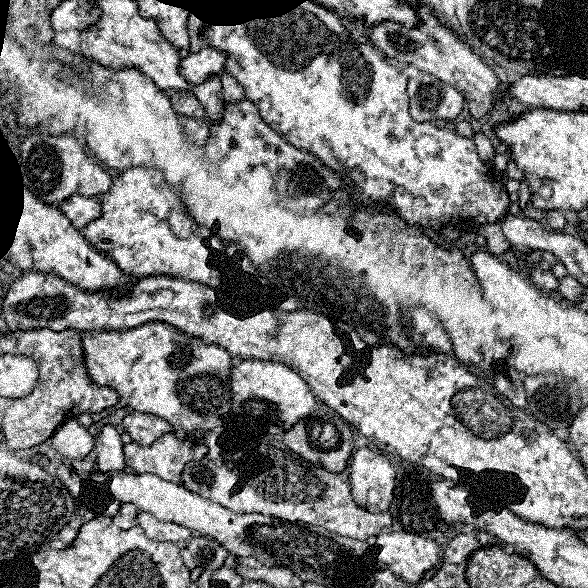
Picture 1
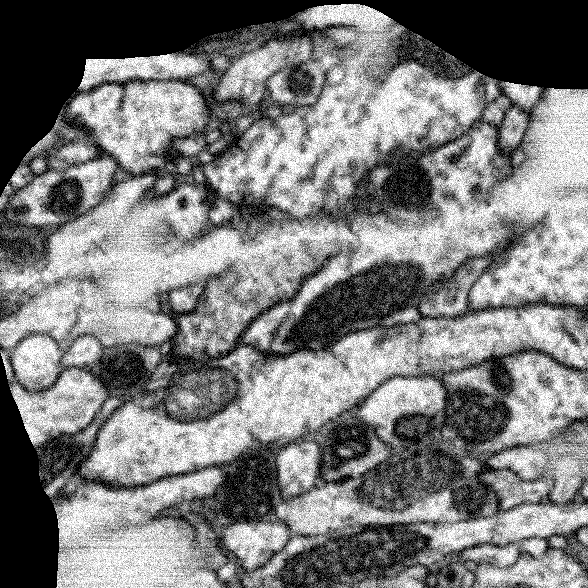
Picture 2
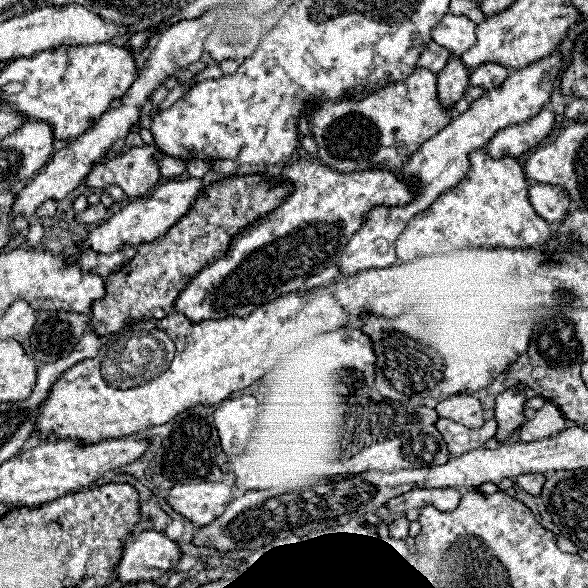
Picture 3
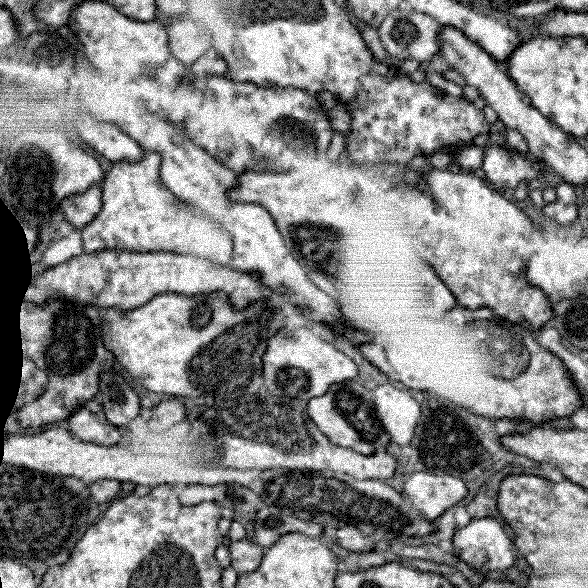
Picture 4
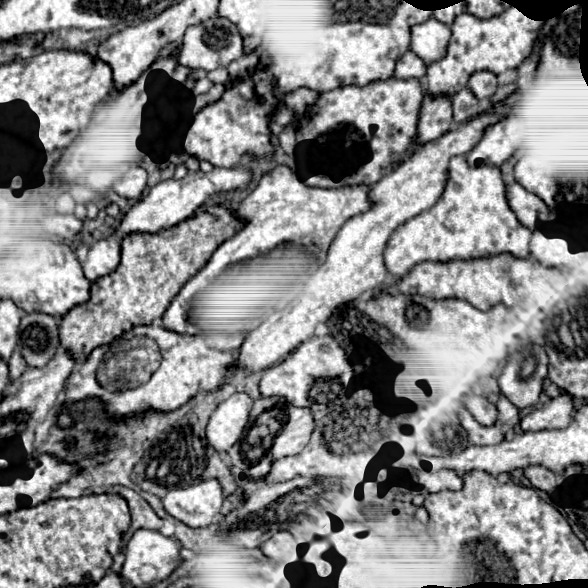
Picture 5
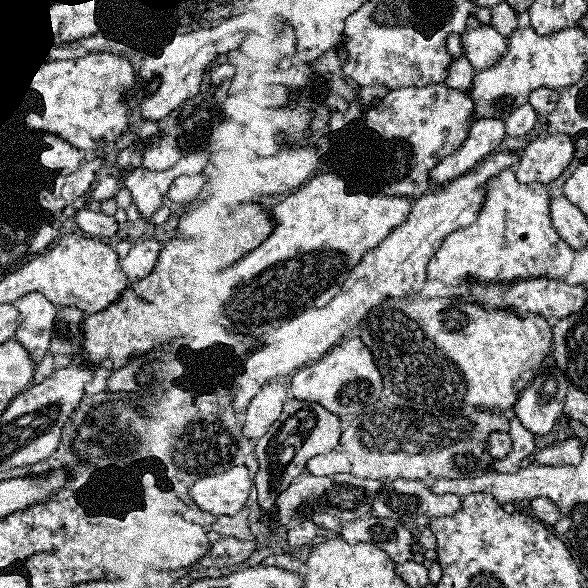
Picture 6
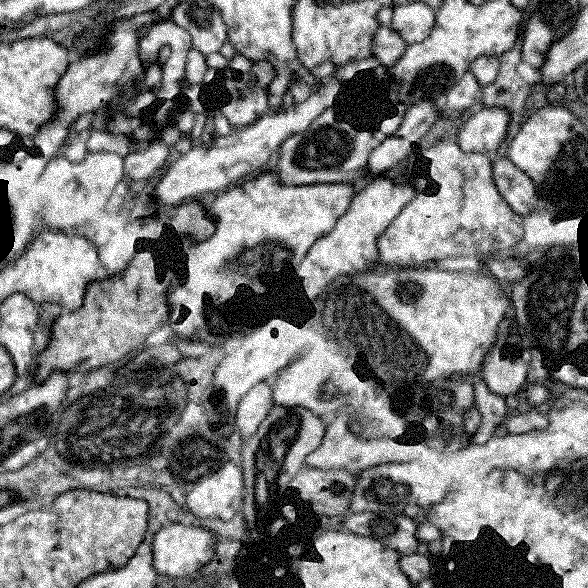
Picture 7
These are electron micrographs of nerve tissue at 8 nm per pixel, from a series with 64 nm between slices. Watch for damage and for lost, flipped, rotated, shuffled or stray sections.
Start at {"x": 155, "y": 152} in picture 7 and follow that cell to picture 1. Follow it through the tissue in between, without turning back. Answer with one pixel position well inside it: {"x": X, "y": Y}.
{"x": 524, "y": 236}

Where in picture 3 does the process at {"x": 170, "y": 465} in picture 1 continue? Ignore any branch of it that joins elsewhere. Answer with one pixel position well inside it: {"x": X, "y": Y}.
{"x": 459, "y": 440}

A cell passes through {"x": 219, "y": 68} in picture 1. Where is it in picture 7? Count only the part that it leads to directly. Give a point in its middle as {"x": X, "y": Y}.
{"x": 413, "y": 23}

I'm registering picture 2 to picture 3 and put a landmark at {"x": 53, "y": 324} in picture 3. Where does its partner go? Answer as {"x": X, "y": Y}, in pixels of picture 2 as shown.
{"x": 119, "y": 355}

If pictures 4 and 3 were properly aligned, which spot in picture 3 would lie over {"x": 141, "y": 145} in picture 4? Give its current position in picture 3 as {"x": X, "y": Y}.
{"x": 482, "y": 141}

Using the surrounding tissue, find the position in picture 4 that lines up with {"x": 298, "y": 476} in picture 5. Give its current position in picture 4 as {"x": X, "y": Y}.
{"x": 328, "y": 465}

